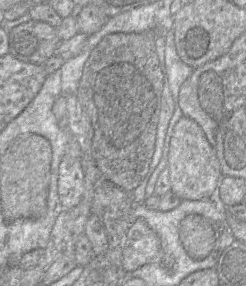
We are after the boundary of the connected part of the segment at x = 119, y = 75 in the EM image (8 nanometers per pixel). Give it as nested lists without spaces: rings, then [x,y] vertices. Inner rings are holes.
[[[144,31],[104,36],[91,51],[75,93],[91,121],[97,168],[104,180],[127,192],[143,181],[155,149],[163,74],[154,35]]]

